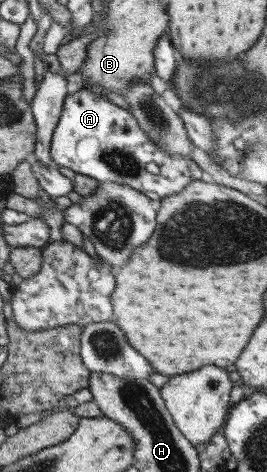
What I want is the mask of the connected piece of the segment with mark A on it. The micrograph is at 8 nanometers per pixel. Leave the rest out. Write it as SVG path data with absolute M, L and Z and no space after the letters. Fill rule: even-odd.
M84 88L67 95L62 115L51 139L50 155L55 167L68 167L75 171L77 177L87 175L100 184L116 182L129 185L132 189L145 193L156 206L163 197L181 192L186 185L194 180L200 180L203 175L203 171L192 158L170 155L161 145L153 143L129 110L118 107L107 99L102 99L100 94Z

